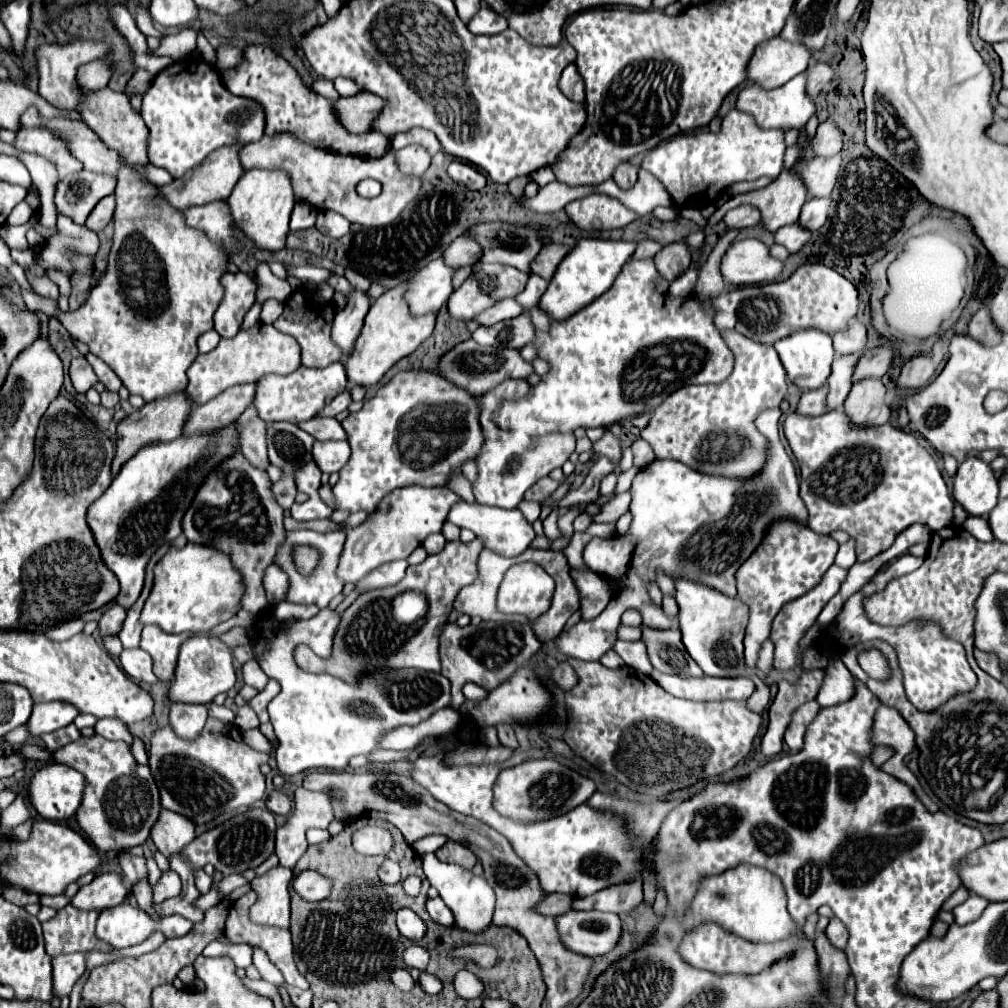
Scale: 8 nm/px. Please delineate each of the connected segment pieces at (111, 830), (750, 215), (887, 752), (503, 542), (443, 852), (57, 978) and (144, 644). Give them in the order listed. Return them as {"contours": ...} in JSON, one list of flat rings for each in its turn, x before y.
{"contours":[[[100,735,80,737,52,753,56,763,64,763,86,777,82,803,76,821,98,851,120,851,142,845,160,815,160,795,148,765,136,763,130,745,124,741,108,741]],[[740,205,740,207,730,209,724,215,724,223,726,223,728,229,732,229,732,227,752,227,752,225,760,223,760,213,750,205]],[[880,745,874,753,872,753,872,761,876,763,876,765,882,765,882,763,886,763,890,757,894,755,894,749,892,747,886,747,886,745]],[[462,501,462,503,452,507,452,511,448,515,448,521,452,521,454,525,458,525,462,529,470,529,482,541,484,549,496,551,496,553,506,555,506,557,508,555,510,557,520,555,524,549,528,549,528,545,536,537,532,525,524,519,524,515,518,509,516,511,514,509,508,511,508,509,498,509,498,507,484,507,480,503,468,505,466,501]],[[448,841,444,847,440,847,436,851,436,857,444,863,456,863,464,869,472,869,476,865,476,855,472,855,472,851,468,851,468,847,464,847,462,843,456,841]],[[68,953,52,957,52,975,54,975,54,993,64,999,70,995,74,983,86,971,86,953]],[[146,625,144,627,140,647,150,653,152,661,154,661,154,675,160,681,172,681,180,645,192,635,188,632,182,633,182,635,172,635,172,633,162,631,156,625]]]}

